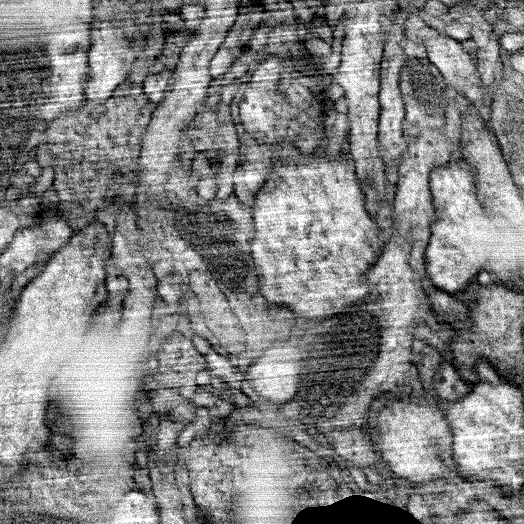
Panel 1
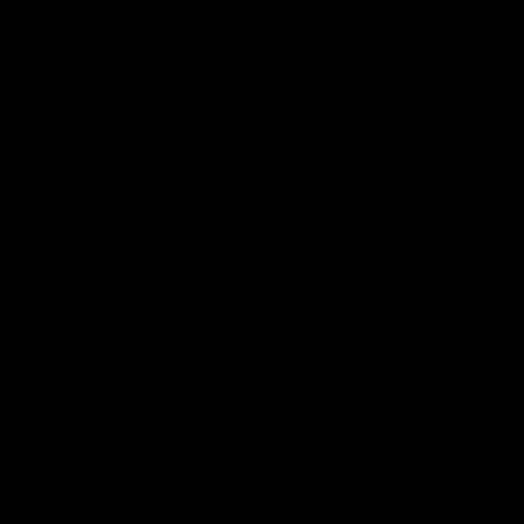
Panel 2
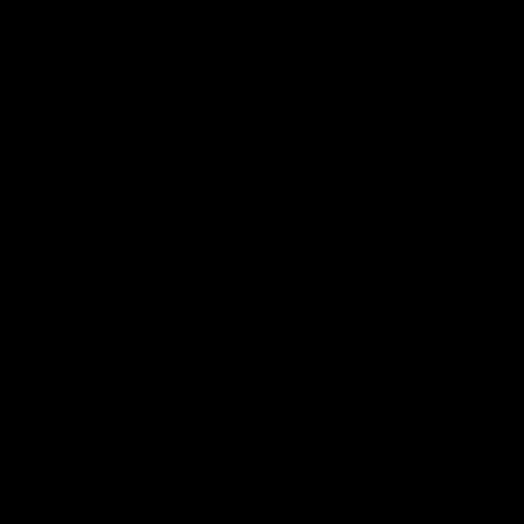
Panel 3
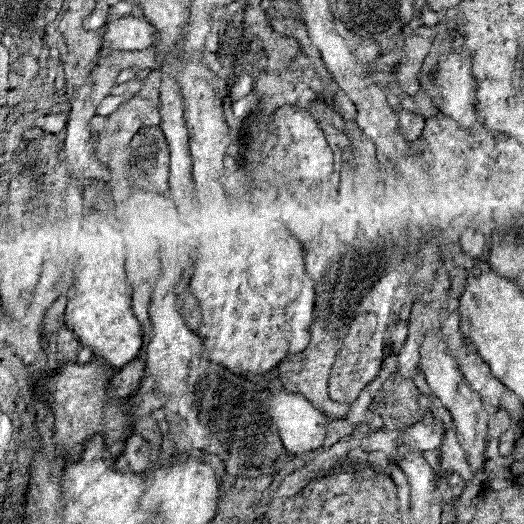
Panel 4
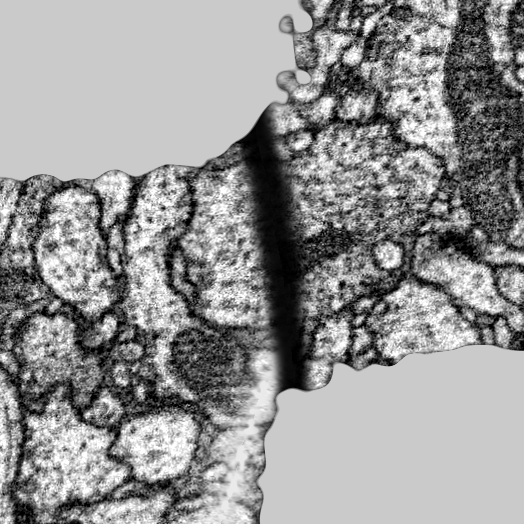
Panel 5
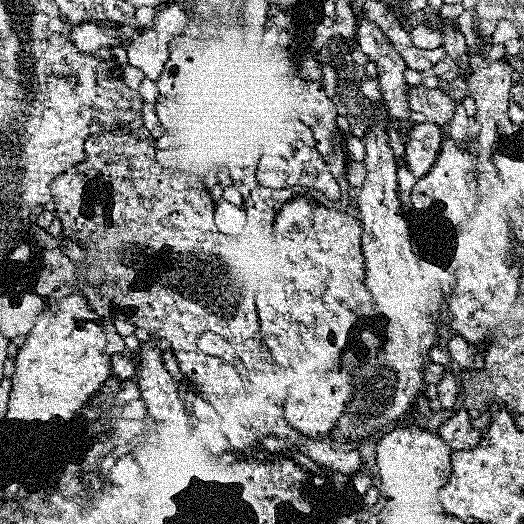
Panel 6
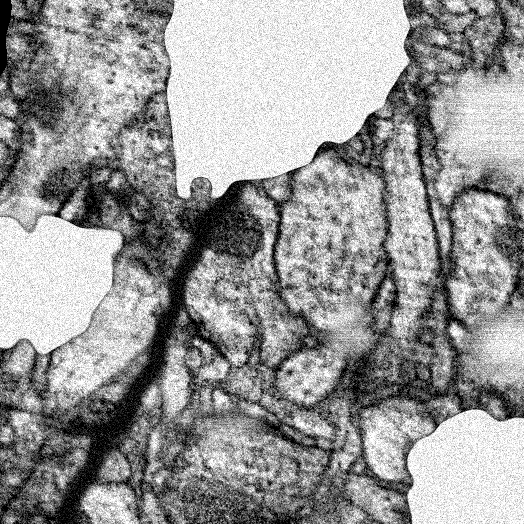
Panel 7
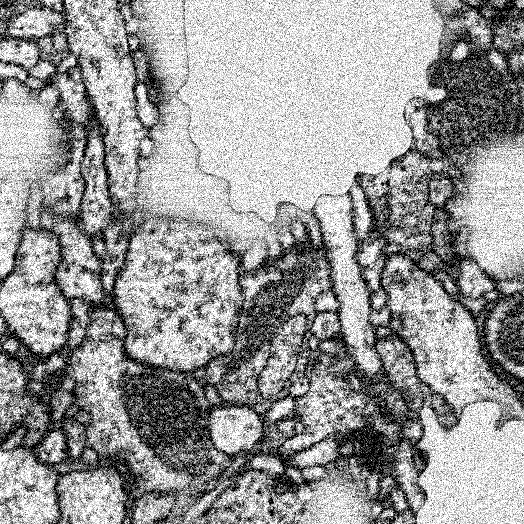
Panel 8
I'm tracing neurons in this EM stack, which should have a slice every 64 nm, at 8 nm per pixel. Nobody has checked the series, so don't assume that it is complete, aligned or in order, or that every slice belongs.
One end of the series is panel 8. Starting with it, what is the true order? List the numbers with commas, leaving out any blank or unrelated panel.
8, 1, 4, 5, 6, 7

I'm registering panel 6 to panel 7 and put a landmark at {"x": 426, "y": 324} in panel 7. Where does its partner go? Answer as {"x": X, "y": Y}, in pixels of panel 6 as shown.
{"x": 428, "y": 340}

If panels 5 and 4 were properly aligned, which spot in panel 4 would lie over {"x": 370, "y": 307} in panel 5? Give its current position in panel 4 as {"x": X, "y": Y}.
{"x": 457, "y": 298}

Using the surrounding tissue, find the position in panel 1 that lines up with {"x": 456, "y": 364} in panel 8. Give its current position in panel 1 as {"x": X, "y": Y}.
{"x": 45, "y": 335}

